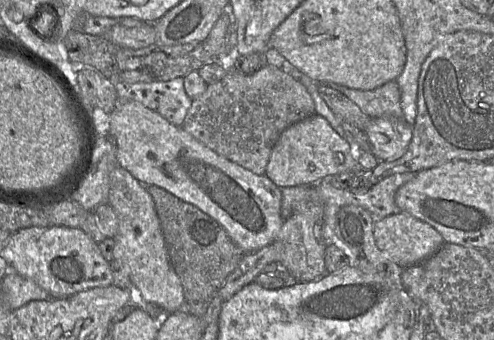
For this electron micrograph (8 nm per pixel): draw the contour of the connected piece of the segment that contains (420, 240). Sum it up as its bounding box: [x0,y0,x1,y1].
[373,212,445,269]

